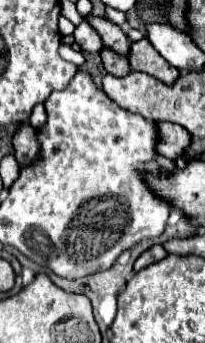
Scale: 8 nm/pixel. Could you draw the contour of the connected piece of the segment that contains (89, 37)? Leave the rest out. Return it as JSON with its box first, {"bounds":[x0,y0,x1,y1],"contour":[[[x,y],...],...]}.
{"bounds":[73,21,103,53],"contour":[[[83,21],[79,27],[75,27],[73,37],[75,37],[77,45],[81,47],[81,51],[85,51],[85,53],[99,53],[103,49],[103,43],[101,43],[97,31],[87,21]]]}

